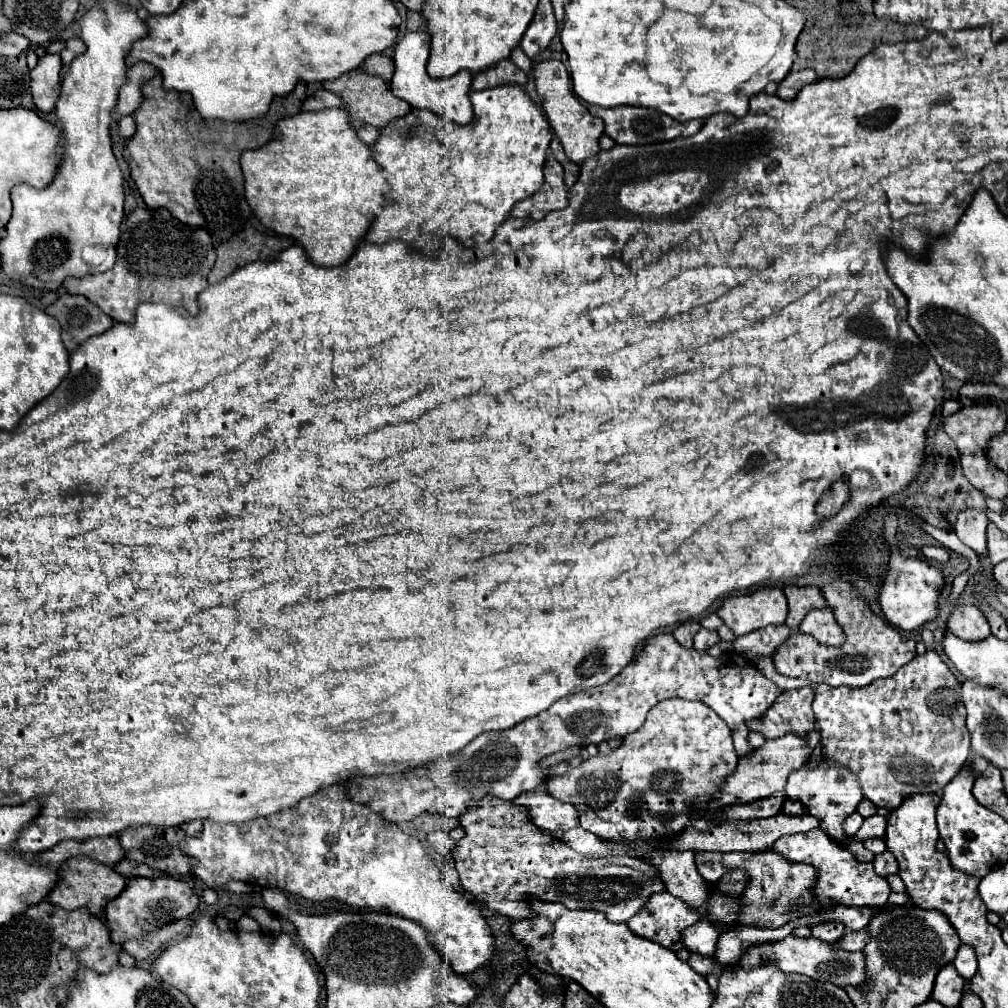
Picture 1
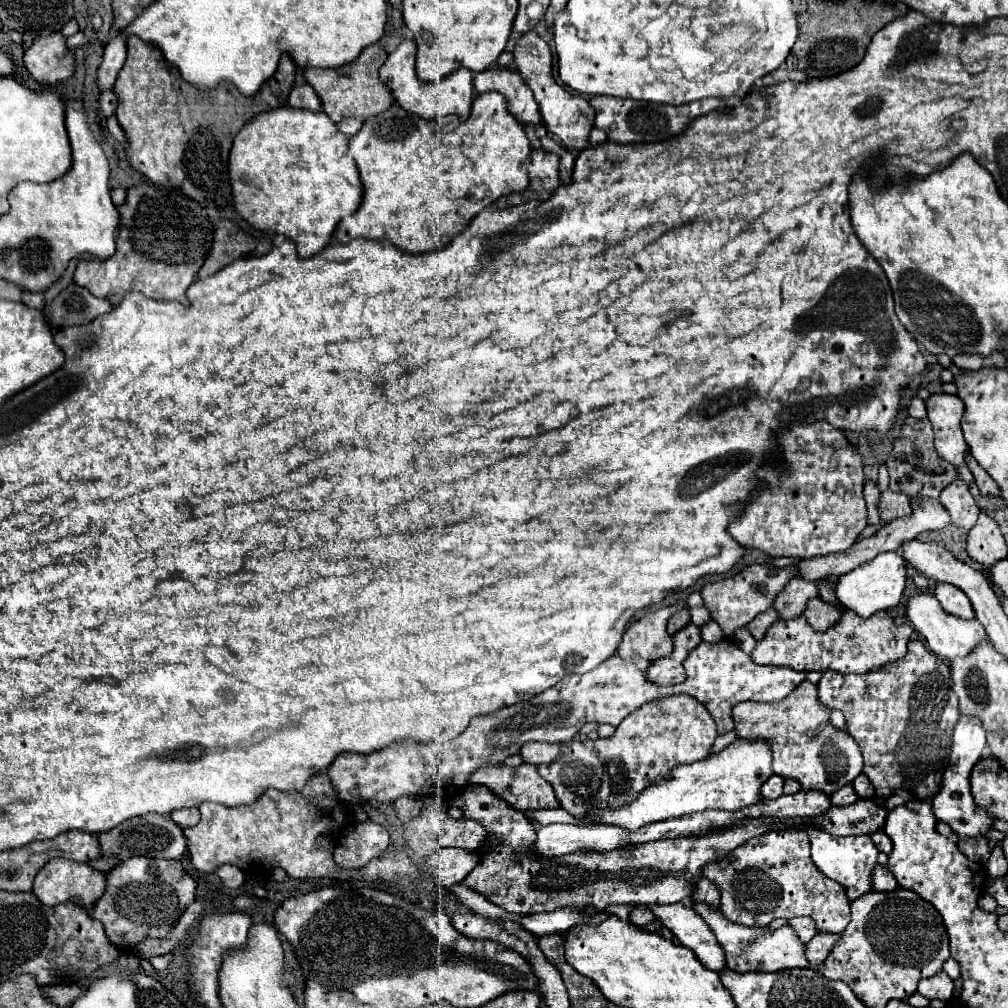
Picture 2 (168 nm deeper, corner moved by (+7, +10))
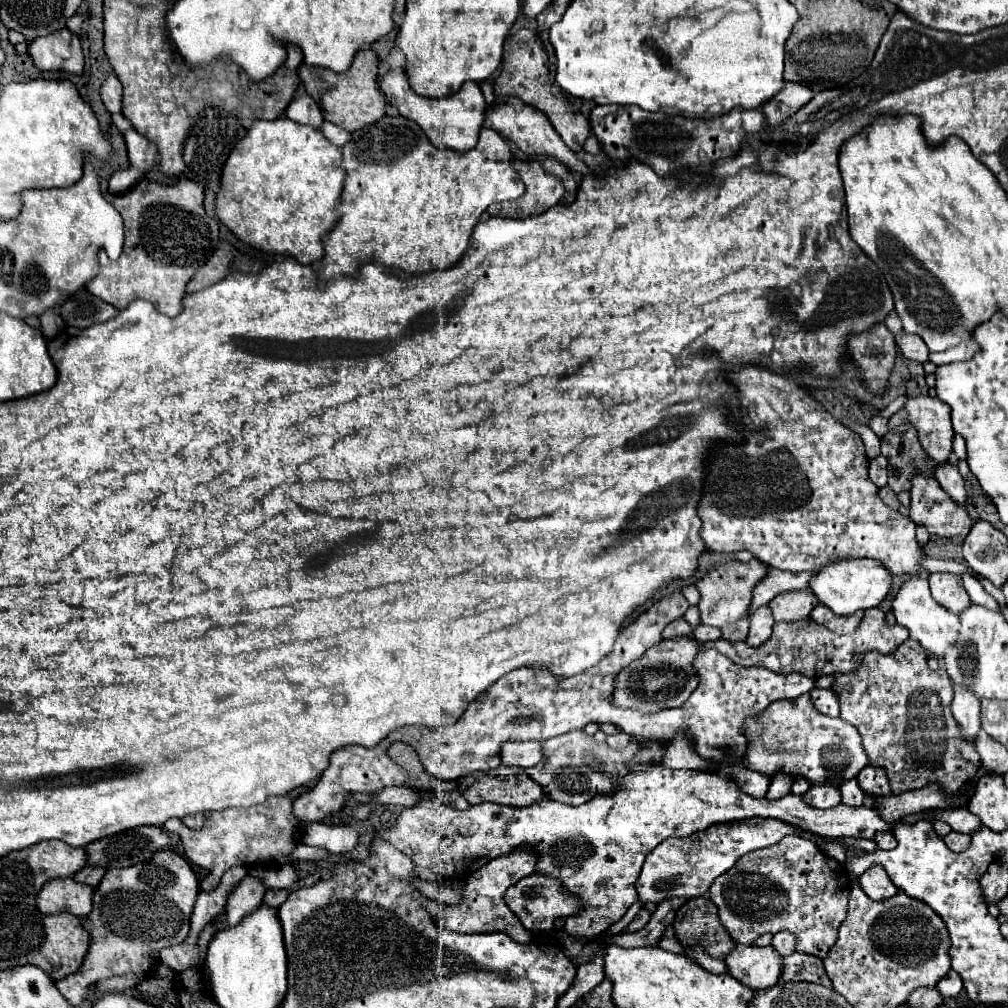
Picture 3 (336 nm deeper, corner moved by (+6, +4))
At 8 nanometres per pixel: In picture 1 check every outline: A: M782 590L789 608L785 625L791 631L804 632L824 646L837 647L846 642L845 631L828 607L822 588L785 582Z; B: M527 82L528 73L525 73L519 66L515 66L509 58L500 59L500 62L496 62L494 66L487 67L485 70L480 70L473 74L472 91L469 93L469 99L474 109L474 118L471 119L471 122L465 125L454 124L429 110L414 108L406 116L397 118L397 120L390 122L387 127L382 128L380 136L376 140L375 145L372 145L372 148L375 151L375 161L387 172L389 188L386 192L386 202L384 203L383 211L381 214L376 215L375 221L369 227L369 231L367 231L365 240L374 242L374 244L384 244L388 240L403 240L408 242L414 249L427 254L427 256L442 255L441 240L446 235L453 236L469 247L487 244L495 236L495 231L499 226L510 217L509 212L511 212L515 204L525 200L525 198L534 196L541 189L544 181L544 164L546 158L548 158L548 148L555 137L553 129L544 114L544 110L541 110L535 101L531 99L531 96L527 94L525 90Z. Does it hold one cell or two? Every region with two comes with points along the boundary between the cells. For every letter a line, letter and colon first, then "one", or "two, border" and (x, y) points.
A: two, border (827, 607), (813, 608), (800, 622), (798, 630)
B: two, border (524, 87), (519, 83), (507, 83), (472, 91)

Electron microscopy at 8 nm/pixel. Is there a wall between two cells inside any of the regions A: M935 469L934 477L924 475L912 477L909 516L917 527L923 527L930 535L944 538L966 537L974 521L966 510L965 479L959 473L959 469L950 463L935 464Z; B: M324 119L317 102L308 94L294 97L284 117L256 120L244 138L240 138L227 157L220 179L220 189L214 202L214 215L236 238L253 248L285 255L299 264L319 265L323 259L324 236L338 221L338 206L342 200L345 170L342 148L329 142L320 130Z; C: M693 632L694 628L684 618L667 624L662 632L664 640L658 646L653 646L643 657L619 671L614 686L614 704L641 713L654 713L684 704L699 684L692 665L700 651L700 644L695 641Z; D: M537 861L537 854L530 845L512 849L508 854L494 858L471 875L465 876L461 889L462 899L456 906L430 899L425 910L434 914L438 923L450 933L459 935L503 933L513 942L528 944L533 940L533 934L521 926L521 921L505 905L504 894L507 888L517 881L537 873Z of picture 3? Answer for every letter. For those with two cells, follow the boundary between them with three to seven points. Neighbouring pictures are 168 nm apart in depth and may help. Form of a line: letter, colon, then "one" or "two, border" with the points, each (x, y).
A: two, border (934, 477), (943, 491), (955, 503), (965, 508)
B: two, border (284, 117), (286, 116), (299, 123), (319, 128)
C: two, border (692, 635), (680, 635), (664, 639)
D: one

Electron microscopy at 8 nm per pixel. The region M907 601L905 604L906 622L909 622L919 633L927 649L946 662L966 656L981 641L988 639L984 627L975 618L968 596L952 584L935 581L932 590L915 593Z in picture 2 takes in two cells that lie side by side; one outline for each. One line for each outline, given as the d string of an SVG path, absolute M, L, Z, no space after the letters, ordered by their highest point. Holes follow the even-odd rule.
M933 582L932 593L946 612L964 620L975 618L972 603L960 588L946 582Z
M932 590L915 593L907 601L905 604L906 622L909 622L919 633L927 649L930 649L936 656L941 657L946 662L953 660L953 658L966 656L981 641L988 639L984 627L976 618L964 620L946 612Z

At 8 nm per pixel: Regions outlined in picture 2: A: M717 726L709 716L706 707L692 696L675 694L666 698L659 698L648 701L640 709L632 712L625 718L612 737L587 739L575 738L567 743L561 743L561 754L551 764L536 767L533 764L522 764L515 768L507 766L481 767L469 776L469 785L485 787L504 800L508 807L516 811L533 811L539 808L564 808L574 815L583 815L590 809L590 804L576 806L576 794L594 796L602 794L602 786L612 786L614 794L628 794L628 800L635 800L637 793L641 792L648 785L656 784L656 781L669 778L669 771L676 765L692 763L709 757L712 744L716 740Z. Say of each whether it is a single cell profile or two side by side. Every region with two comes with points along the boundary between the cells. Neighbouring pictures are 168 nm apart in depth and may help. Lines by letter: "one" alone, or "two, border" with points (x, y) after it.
A: two, border (537, 767), (536, 771), (551, 786), (553, 794), (560, 805)

